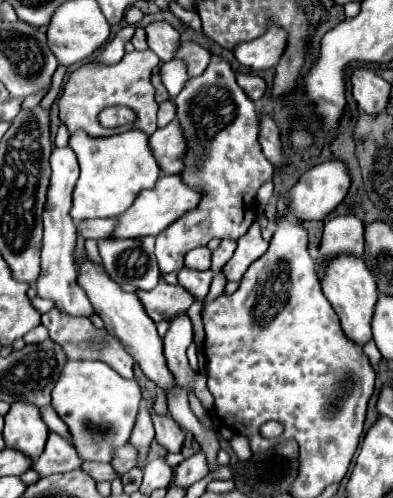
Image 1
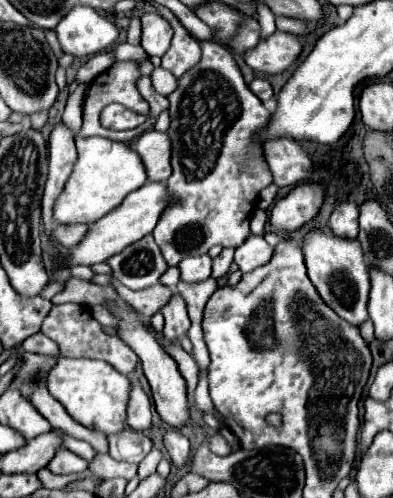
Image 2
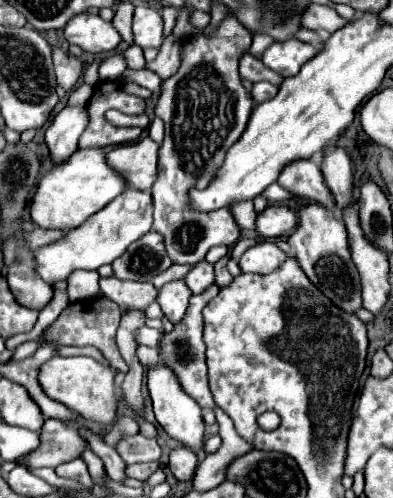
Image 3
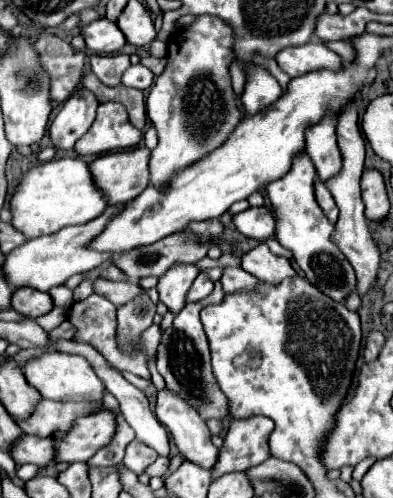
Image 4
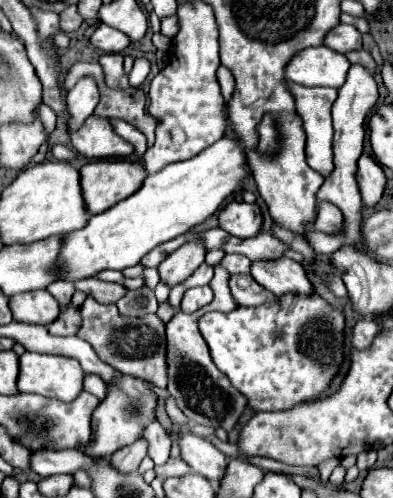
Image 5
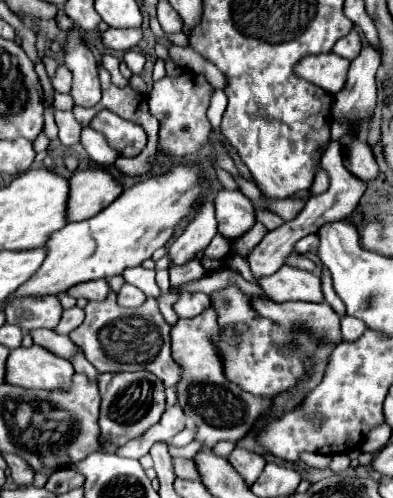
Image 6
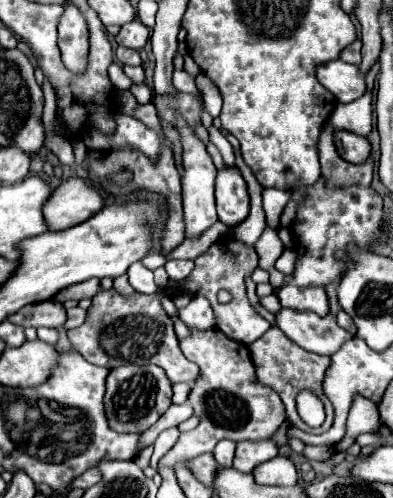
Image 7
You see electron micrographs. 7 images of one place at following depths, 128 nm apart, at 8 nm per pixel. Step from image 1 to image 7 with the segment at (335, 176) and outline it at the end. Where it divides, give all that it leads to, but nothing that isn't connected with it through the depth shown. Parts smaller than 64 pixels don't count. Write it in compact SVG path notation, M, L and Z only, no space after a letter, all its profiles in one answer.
M226 166L216 176L218 220L226 226L238 226L250 212L248 186L236 166Z

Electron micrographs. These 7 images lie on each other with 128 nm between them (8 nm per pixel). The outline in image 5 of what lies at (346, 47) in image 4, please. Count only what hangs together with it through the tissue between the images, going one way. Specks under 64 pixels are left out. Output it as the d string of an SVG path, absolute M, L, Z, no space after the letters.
M364 49L347 52L346 56L351 64L362 64L364 67L375 71L377 65L371 55Z

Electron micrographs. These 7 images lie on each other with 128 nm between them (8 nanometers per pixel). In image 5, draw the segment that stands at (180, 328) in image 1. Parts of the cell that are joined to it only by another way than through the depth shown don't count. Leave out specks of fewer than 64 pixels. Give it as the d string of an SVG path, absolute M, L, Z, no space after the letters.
M200 238L182 244L158 266L160 278L170 286L186 280L204 262L204 254L206 254L206 248Z

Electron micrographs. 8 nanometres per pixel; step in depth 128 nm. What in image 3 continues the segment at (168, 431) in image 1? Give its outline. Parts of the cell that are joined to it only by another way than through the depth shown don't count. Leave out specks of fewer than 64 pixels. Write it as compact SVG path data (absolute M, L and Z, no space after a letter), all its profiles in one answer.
M188 448L172 450L172 454L170 454L170 470L176 476L176 480L192 482L196 468L198 468L198 458L196 458L196 454L192 450L188 450Z

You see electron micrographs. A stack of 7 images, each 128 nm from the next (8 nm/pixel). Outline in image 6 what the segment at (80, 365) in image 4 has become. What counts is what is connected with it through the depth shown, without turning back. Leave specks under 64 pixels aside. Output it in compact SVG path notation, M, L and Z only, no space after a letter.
M42 346L16 348L6 360L6 382L34 390L64 390L72 382L74 368L68 360Z

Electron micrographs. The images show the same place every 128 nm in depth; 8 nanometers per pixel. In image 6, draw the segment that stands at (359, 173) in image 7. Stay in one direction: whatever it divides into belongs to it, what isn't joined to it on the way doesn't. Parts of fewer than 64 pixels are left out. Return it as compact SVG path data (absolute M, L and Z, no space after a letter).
M330 140L324 156L322 156L322 168L326 170L328 178L330 178L330 186L324 194L318 194L314 198L310 198L304 206L304 210L290 222L284 222L280 228L276 230L270 230L266 232L266 236L262 238L262 242L250 252L250 270L254 274L254 278L262 278L262 276L270 276L274 274L282 264L284 264L284 258L292 252L292 244L308 234L316 234L320 226L328 224L328 222L336 222L336 220L342 220L346 218L360 202L364 190L366 190L366 182L364 180L358 180L356 176L352 176L346 166L342 164L340 160L340 150L338 150L338 142L336 140Z

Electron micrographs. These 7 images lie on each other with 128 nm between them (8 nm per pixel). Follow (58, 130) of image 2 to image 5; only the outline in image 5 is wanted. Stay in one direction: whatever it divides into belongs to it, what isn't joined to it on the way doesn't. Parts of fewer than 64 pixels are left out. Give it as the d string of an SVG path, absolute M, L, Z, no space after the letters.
M84 76L76 82L76 86L66 96L66 104L70 112L70 132L80 128L80 124L94 112L99 97L98 86L92 80L92 76Z

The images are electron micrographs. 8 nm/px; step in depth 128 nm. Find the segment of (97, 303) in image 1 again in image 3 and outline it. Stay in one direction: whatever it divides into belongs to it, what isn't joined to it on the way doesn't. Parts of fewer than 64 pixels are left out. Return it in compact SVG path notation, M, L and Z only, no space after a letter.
M158 362L156 368L148 370L148 390L154 404L154 414L158 424L170 434L170 438L178 440L182 446L190 448L192 452L198 452L204 448L204 420L200 414L200 406L176 384L176 376L164 368L164 364Z

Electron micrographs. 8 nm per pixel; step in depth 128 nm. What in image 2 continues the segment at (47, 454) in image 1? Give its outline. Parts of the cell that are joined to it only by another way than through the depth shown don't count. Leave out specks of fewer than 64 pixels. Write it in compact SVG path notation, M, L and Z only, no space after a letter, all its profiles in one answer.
M62 448L48 464L48 470L52 474L72 474L72 472L84 472L88 468L88 462L80 456L76 456L74 452L68 452L66 448Z

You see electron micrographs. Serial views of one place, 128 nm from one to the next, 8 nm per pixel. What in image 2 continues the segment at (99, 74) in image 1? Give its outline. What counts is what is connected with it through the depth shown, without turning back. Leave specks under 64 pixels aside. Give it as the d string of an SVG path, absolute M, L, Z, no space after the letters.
M116 62L112 68L108 68L106 72L102 72L88 88L86 92L86 100L84 100L84 124L82 124L82 130L80 130L80 136L82 138L90 138L90 136L100 136L100 138L108 138L108 140L116 140L116 142L130 142L134 140L136 136L140 136L142 132L150 130L156 122L156 118L148 120L146 124L134 128L134 130L126 130L126 132L116 132L116 130L108 130L100 124L100 112L104 106L112 104L112 102L120 102L120 104L128 104L128 110L136 112L136 114L150 114L150 108L148 108L148 102L136 92L136 80L140 78L140 72L136 68L134 62Z

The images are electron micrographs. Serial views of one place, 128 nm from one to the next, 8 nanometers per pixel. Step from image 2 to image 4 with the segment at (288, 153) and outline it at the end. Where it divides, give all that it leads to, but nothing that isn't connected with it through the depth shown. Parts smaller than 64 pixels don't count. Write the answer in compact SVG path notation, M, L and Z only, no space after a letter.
M316 180L314 188L316 188L316 200L318 200L320 208L324 210L326 218L328 218L328 220L332 220L332 224L336 224L336 220L338 220L338 206L336 206L336 202L334 202L332 194L328 192L328 188L324 186L324 182L322 182L322 180Z

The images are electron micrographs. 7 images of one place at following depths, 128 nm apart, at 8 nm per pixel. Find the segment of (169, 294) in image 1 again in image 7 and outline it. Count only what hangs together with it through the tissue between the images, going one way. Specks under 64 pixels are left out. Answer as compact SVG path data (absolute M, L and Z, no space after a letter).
M92 278L92 280L86 280L86 282L80 282L80 284L72 284L68 288L64 288L62 292L58 292L52 300L56 302L66 302L66 300L82 300L82 298L92 298L100 288L100 280L98 278Z

